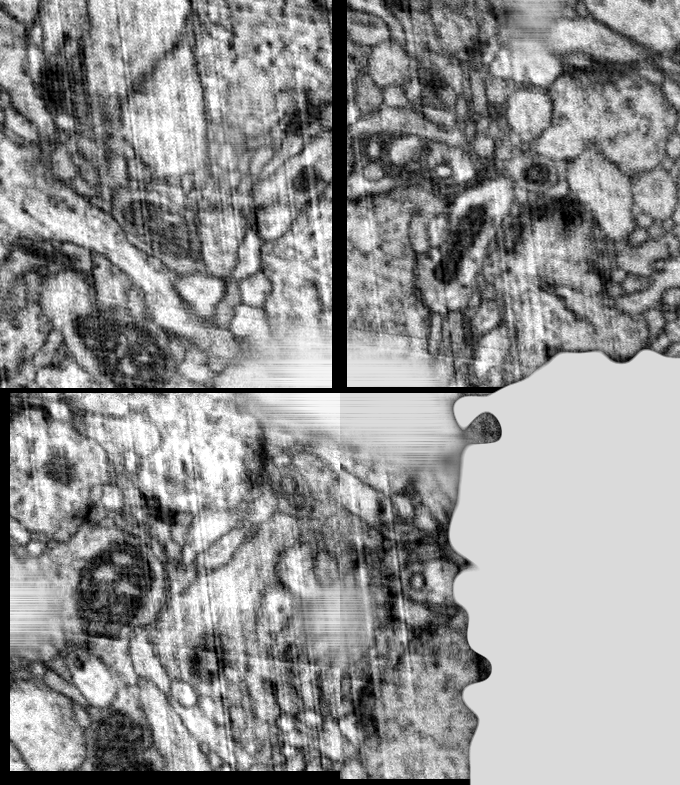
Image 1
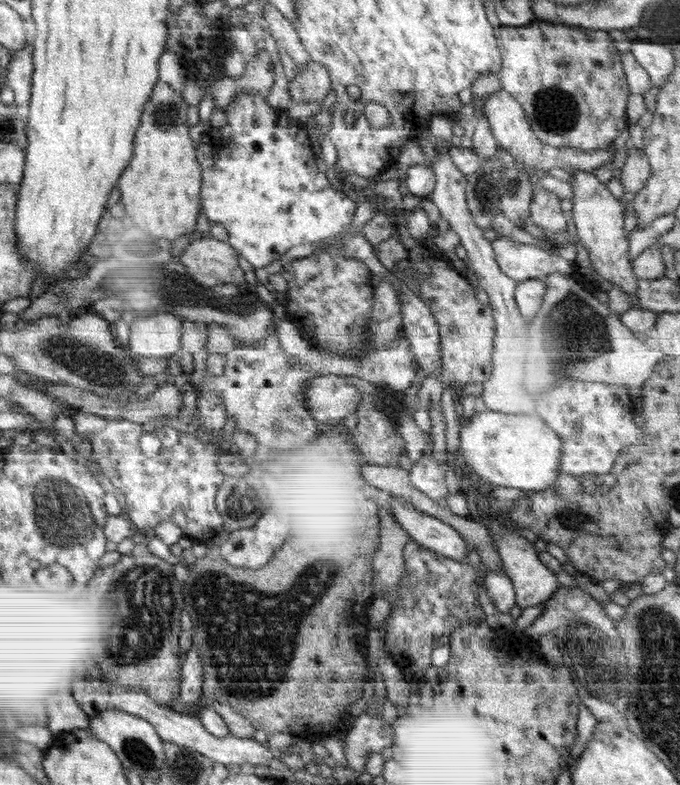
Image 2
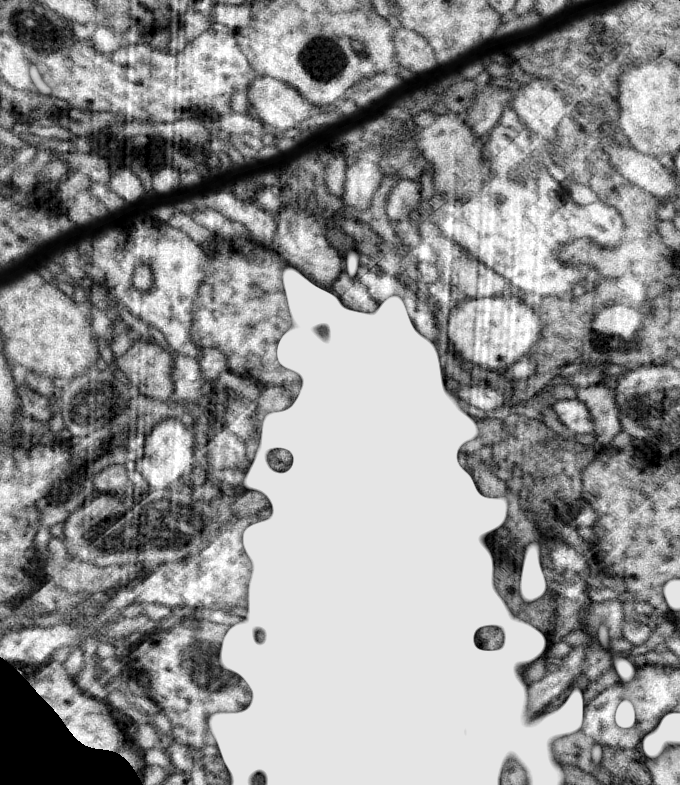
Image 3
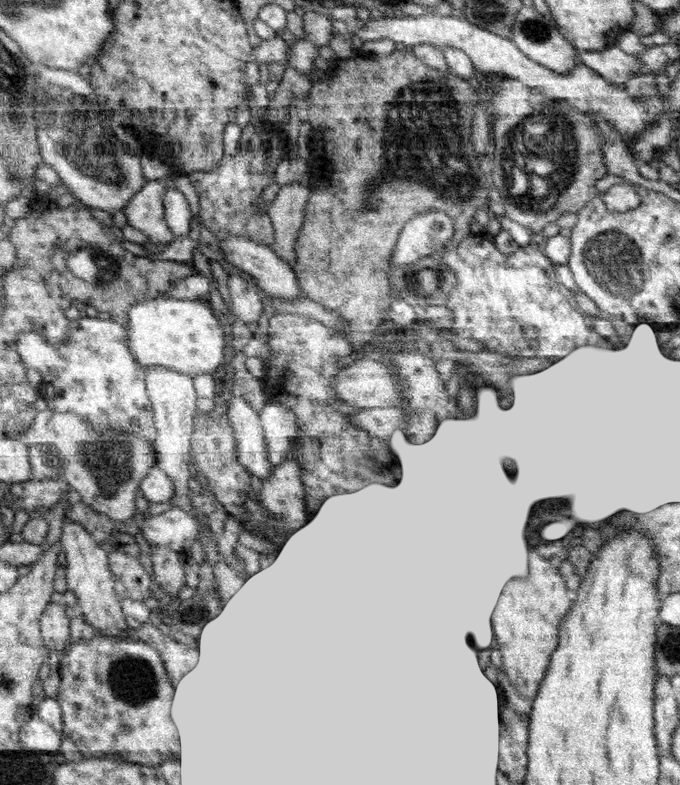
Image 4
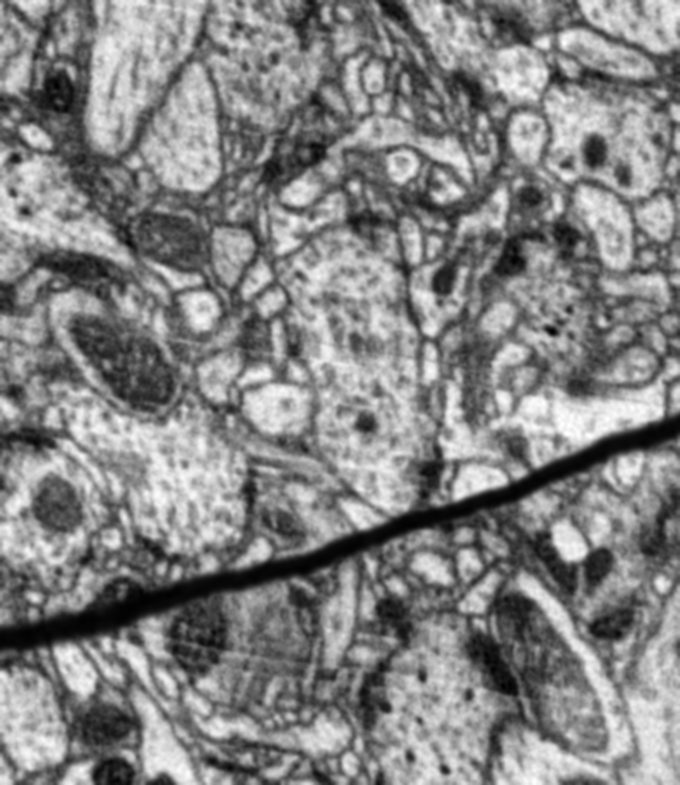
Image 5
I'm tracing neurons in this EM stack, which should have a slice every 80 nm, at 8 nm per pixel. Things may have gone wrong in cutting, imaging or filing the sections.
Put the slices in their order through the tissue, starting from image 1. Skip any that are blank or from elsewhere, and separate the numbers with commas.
1, 5, 3, 4, 2

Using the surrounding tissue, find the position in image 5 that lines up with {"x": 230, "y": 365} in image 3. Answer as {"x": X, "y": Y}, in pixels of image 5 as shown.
{"x": 288, "y": 310}

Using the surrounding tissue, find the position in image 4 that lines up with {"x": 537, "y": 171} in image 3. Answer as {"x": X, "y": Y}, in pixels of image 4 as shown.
{"x": 50, "y": 420}

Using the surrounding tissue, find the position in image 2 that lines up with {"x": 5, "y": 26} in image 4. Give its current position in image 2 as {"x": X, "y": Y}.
{"x": 665, "y": 768}

